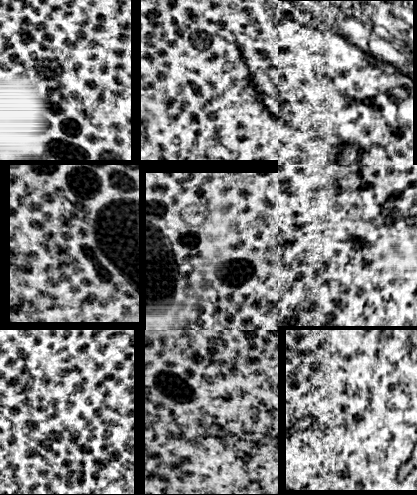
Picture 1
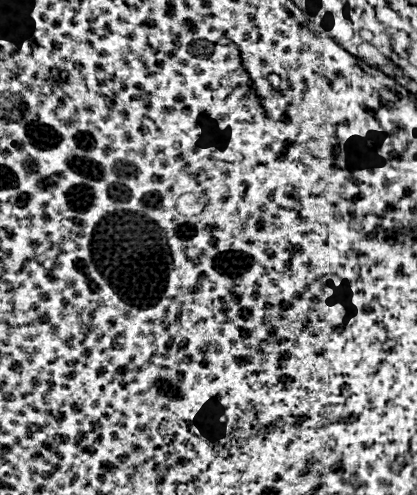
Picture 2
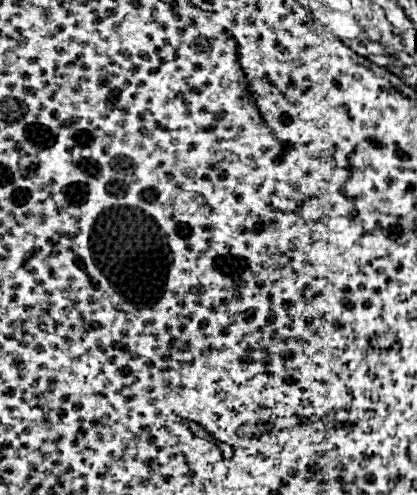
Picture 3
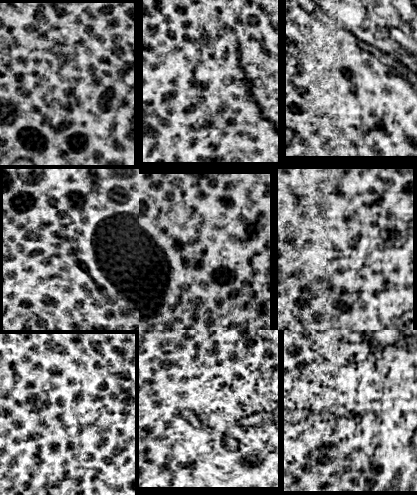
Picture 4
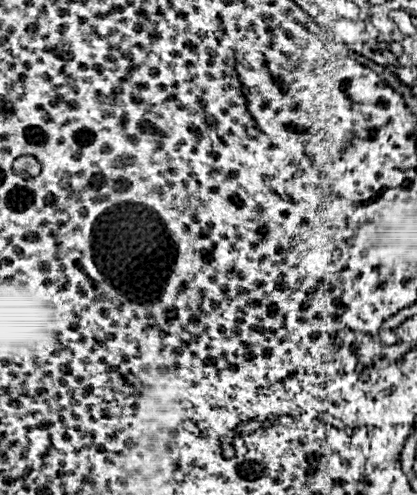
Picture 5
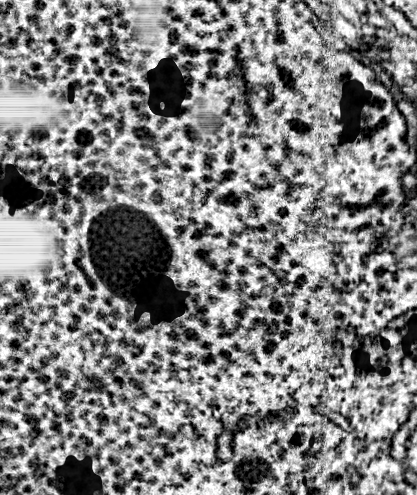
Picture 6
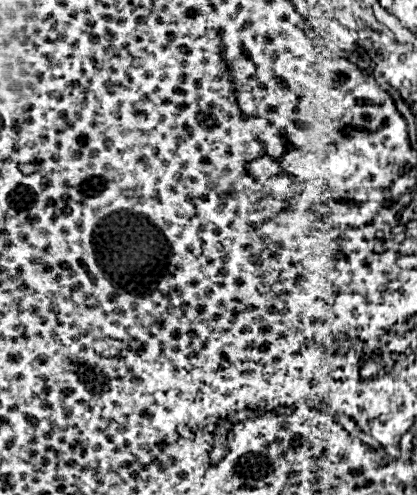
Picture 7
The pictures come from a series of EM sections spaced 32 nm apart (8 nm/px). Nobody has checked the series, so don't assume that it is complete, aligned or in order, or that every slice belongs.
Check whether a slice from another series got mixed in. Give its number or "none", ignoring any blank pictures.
none

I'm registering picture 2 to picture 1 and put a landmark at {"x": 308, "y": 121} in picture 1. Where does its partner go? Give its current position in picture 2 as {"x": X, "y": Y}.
{"x": 310, "y": 121}

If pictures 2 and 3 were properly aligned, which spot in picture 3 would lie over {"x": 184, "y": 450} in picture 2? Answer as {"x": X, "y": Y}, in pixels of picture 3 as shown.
{"x": 188, "y": 451}

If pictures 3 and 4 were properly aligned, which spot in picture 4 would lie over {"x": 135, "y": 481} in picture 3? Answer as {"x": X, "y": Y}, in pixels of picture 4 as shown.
{"x": 127, "y": 483}

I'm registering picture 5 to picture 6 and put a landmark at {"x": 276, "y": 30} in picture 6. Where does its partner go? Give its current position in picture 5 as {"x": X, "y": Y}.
{"x": 266, "y": 36}

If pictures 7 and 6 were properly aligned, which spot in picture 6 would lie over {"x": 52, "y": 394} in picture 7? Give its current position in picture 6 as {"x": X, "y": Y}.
{"x": 53, "y": 396}

